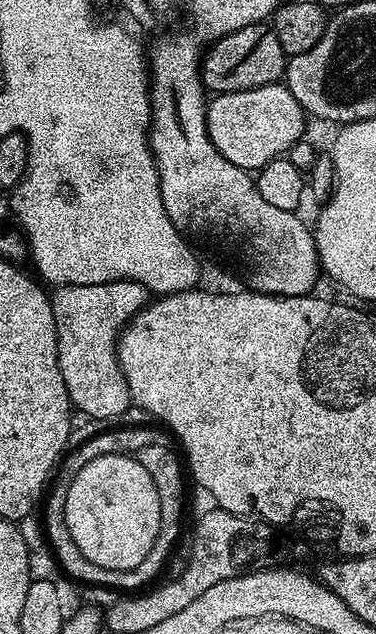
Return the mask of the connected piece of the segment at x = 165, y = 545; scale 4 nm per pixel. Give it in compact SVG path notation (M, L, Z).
M69 452L67 456L59 462L58 472L55 474L54 480L47 490L46 500L42 505L42 510L44 509L44 513L42 512L42 524L46 534L46 541L50 546L51 553L56 557L56 561L60 565L60 568L76 583L85 581L88 585L109 585L112 589L124 589L120 591L140 591L145 587L151 586L153 582L161 576L161 574L159 575L160 568L167 563L168 552L171 551L172 544L176 541L176 536L181 535L182 525L160 525L160 534L158 535L158 539L154 539L154 547L150 547L146 559L142 559L142 563L138 563L138 567L127 569L126 571L114 571L113 569L107 569L106 567L98 567L94 563L90 563L90 559L86 559L79 553L76 549L74 539L70 539L70 531L64 522L66 491L70 491L70 483L74 479L75 474L76 456Z

